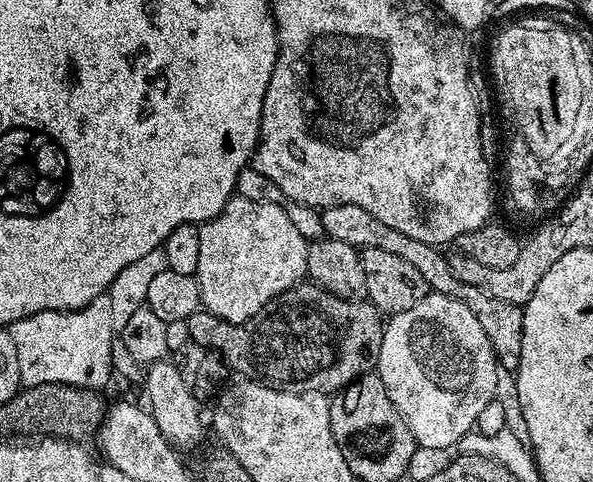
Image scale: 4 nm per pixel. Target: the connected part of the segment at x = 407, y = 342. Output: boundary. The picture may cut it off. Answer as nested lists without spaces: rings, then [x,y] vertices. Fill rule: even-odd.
[[[430,292],[415,308],[392,315],[384,323],[385,331],[379,348],[379,360],[375,373],[383,380],[391,404],[400,412],[401,418],[411,428],[411,436],[423,448],[453,448],[462,436],[472,431],[479,420],[479,412],[494,400],[496,372],[499,367],[491,340],[483,332],[483,324],[459,300],[446,294]]]

